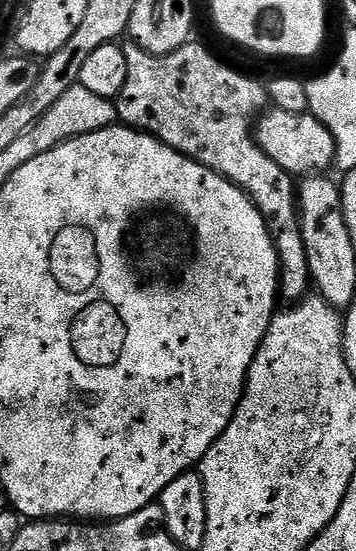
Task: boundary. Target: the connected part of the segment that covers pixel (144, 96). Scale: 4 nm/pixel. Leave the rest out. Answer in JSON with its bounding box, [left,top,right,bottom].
[114,42,310,302]

